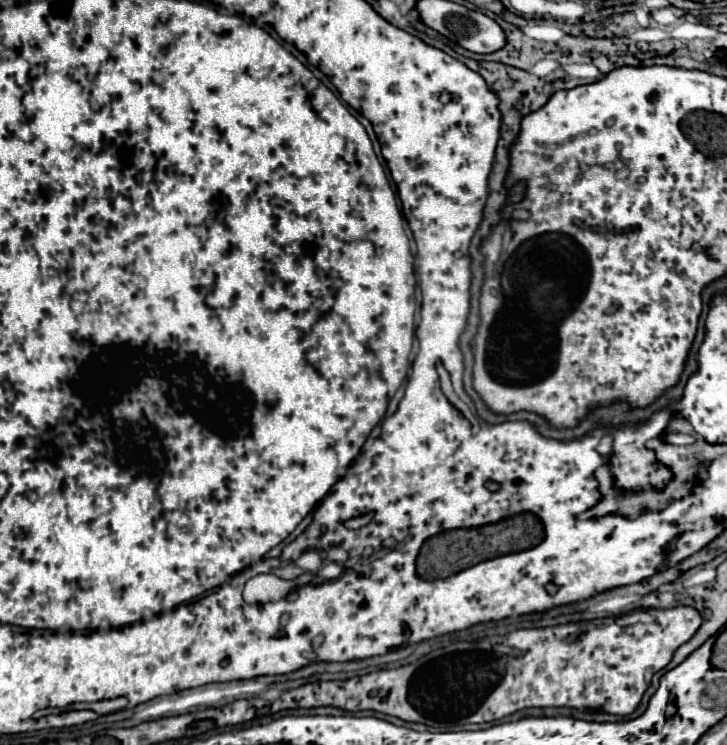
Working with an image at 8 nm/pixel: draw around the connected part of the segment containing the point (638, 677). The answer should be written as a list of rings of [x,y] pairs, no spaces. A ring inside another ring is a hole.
[[[675,607],[675,609],[665,609],[665,611],[655,611],[655,619],[661,619],[661,621],[653,621],[649,625],[643,625],[643,623],[637,623],[637,625],[627,625],[627,627],[621,627],[617,623],[615,617],[607,617],[603,621],[597,621],[597,623],[579,623],[579,625],[557,625],[557,627],[545,627],[545,629],[519,629],[515,633],[509,633],[505,637],[493,637],[493,639],[485,639],[485,645],[475,645],[475,643],[457,643],[449,649],[443,649],[443,651],[449,651],[449,653],[443,653],[443,651],[437,651],[437,653],[431,653],[423,659],[419,659],[417,663],[411,663],[411,665],[405,665],[405,667],[397,667],[397,669],[381,669],[381,671],[375,671],[375,673],[367,673],[367,675],[361,675],[361,677],[353,677],[353,679],[347,679],[347,681],[319,681],[319,683],[307,683],[307,685],[301,685],[297,689],[291,689],[291,691],[285,691],[281,695],[281,699],[273,701],[273,713],[279,713],[279,711],[285,711],[285,709],[295,709],[295,707],[303,707],[303,709],[311,709],[311,707],[323,707],[323,705],[331,705],[331,707],[339,707],[339,709],[345,709],[345,711],[379,711],[379,713],[385,713],[385,715],[393,715],[393,717],[399,717],[403,721],[413,721],[413,723],[425,723],[425,725],[431,725],[431,727],[447,727],[447,725],[467,725],[467,723],[485,723],[485,721],[497,721],[505,715],[511,715],[519,709],[525,709],[525,707],[573,707],[573,709],[605,709],[607,713],[613,713],[613,715],[629,715],[637,709],[643,693],[647,691],[649,683],[651,683],[651,677],[661,671],[673,657],[673,653],[683,645],[687,643],[695,633],[697,629],[701,627],[701,615],[697,613],[697,609],[693,607]],[[577,633],[577,641],[575,643],[569,643],[567,637],[569,635],[575,635]]]

